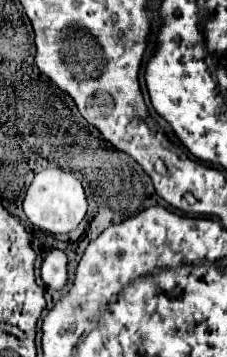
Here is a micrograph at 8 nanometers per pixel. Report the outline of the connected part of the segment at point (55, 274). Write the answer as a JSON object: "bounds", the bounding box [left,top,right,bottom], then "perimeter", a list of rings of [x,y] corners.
{"bounds":[41,250,69,290],"perimeter":[[[61,250],[47,252],[43,264],[41,264],[41,278],[51,290],[63,290],[69,282],[67,272],[67,256]]]}

